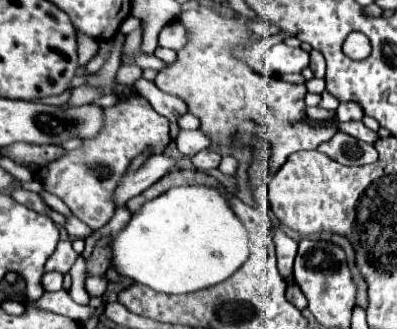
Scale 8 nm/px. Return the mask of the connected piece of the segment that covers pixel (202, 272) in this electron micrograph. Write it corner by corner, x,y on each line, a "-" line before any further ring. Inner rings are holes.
172,187
160,197
142,205
130,223
112,239
114,269
132,281
148,285
160,293
192,293
228,279
248,259
248,233
234,211
228,207
226,197
210,187

